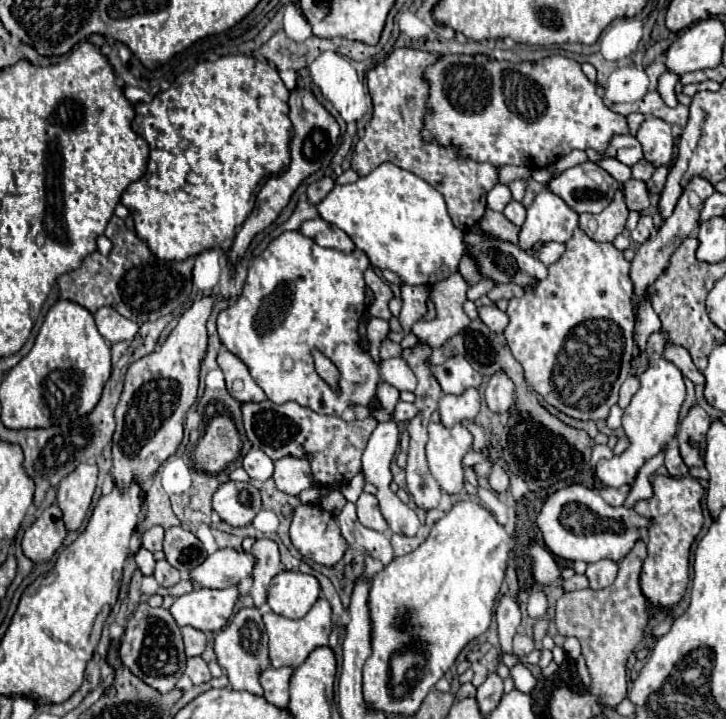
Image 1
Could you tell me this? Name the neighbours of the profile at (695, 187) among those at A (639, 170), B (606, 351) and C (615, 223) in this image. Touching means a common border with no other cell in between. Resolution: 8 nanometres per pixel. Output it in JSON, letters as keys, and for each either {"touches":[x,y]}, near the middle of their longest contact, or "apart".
{"A":"apart","B":{"touches":[632,286]},"C":"apart"}

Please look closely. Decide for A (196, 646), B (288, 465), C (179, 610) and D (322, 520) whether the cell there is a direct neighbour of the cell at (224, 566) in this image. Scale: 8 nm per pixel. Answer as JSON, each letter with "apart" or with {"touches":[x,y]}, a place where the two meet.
{"A":"apart","B":"apart","C":{"touches":[216,588]},"D":"apart"}

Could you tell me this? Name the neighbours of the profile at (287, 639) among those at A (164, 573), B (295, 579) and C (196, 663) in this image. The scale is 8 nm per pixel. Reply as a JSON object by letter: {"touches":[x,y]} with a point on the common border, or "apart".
{"A":"apart","B":{"touches":[290,617]},"C":"apart"}

